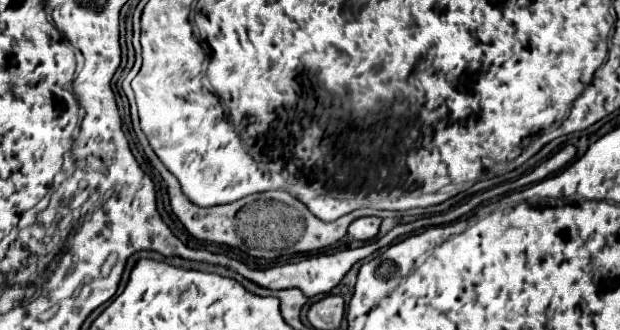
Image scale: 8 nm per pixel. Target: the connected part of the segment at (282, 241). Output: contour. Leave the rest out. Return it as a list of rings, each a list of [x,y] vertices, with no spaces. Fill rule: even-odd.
[[[155,163],[157,171],[167,183],[167,193],[171,199],[171,209],[179,217],[179,221],[185,225],[185,229],[203,241],[211,243],[221,243],[229,245],[235,249],[241,249],[243,253],[259,259],[277,259],[281,255],[291,255],[291,253],[307,253],[319,251],[334,246],[345,233],[351,221],[363,217],[363,215],[377,215],[377,217],[397,217],[399,213],[395,211],[377,211],[377,209],[359,209],[349,215],[343,215],[341,219],[333,223],[323,223],[317,219],[301,201],[291,197],[287,191],[265,191],[265,193],[255,193],[249,197],[243,197],[235,203],[227,205],[215,205],[215,207],[197,207],[191,203],[181,187],[175,175],[171,175],[161,163]]]

